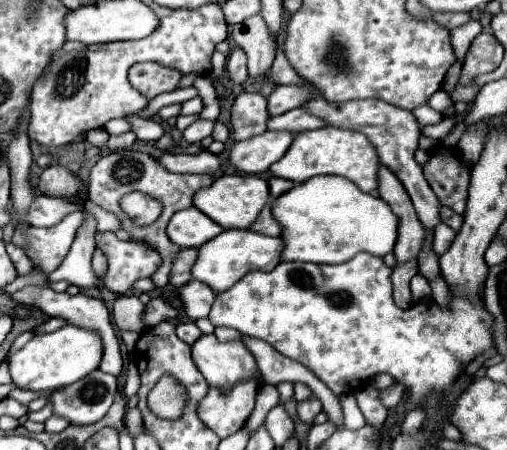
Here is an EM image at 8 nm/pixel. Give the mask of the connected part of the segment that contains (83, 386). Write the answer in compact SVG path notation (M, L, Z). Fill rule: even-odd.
M94 370L86 378L74 382L70 386L66 386L60 392L54 392L52 398L50 398L50 402L54 404L54 414L56 416L64 416L72 424L92 424L92 422L104 418L104 414L108 412L108 408L114 402L116 392L118 392L118 380L112 374L106 374L102 370Z

